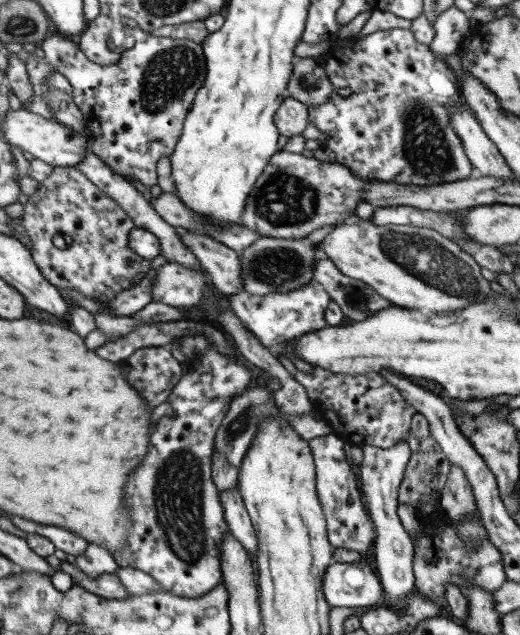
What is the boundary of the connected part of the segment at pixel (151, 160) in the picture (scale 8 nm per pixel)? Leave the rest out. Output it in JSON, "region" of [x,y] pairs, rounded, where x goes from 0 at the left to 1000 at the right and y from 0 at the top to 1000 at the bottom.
{"region":[[[258,38],[248,41],[246,49],[256,71],[231,85],[233,91],[225,98],[210,102],[165,98],[148,58],[125,60],[100,52],[73,68],[73,74],[83,79],[83,90],[102,110],[129,123],[140,137],[138,154],[146,167],[167,184],[167,191],[175,191],[173,197],[181,200],[179,219],[173,222],[179,241],[225,274],[290,294],[304,288],[302,255],[313,246],[329,247],[350,211],[356,186],[369,170],[377,143],[387,140],[394,128],[396,91],[388,71],[379,66],[298,58]]]}

